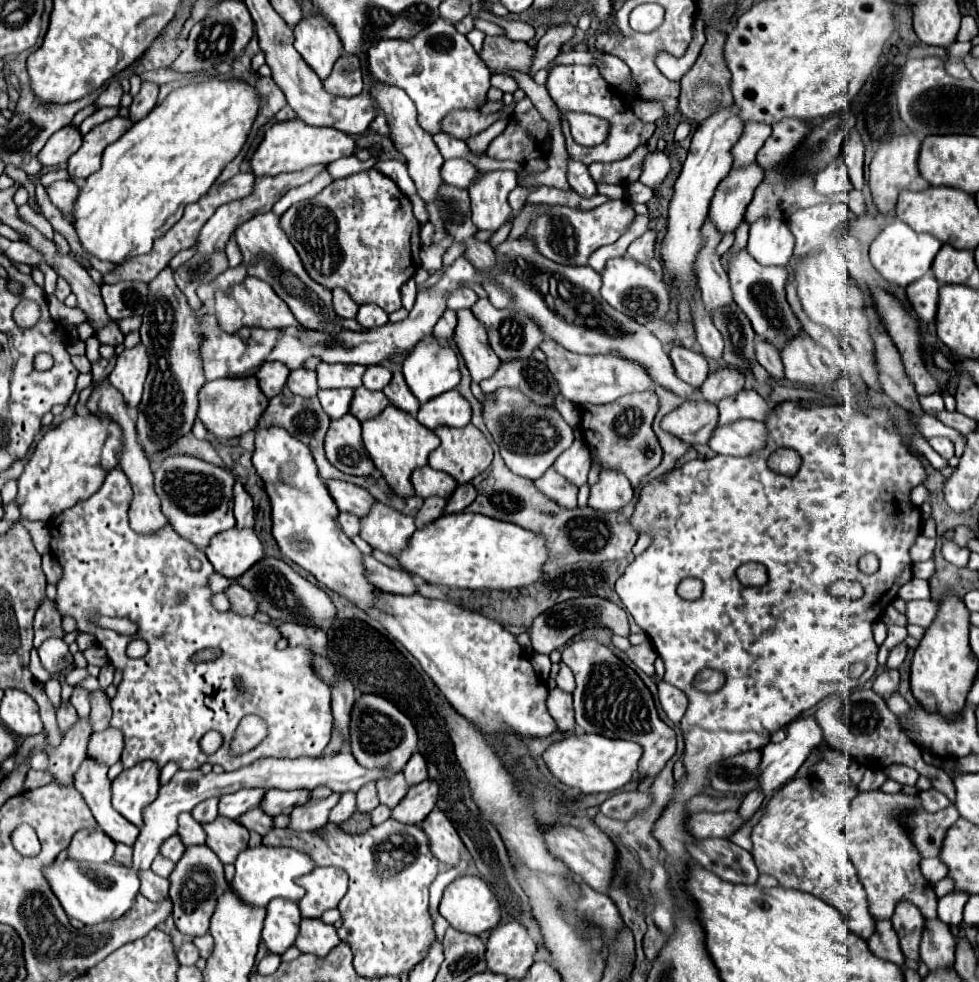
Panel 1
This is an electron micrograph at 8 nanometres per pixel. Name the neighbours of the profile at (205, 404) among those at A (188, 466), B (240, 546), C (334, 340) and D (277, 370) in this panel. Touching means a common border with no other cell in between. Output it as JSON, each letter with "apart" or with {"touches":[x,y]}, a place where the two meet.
{"A":"apart","B":"apart","C":{"touches":[229,377]},"D":{"touches":[259,387]}}

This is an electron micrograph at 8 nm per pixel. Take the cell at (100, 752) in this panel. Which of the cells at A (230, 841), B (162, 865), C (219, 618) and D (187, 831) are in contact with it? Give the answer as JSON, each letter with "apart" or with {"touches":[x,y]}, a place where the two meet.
{"A":"apart","B":"apart","C":{"touches":[123,739]},"D":"apart"}

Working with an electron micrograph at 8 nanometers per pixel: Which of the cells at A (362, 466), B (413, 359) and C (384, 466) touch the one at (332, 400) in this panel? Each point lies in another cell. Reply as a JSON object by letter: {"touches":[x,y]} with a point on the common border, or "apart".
{"A":{"touches":[340,417]},"B":"apart","C":"apart"}

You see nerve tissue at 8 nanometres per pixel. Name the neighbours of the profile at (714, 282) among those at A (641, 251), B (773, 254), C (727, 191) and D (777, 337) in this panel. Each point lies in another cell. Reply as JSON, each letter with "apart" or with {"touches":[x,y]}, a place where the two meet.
{"A":"apart","B":"apart","C":{"touches":[714,225]},"D":{"touches":[729,286]}}

